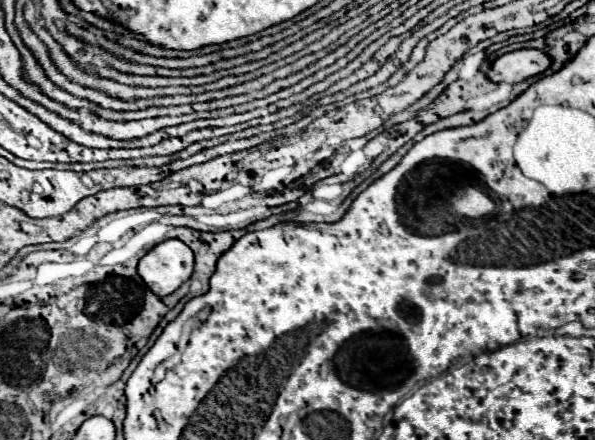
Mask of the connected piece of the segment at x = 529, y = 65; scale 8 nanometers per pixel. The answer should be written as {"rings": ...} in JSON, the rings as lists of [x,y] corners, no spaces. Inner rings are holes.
{"rings":[[[515,50],[497,58],[489,68],[489,78],[493,82],[521,82],[525,78],[537,76],[551,66],[553,58],[545,50]]]}

